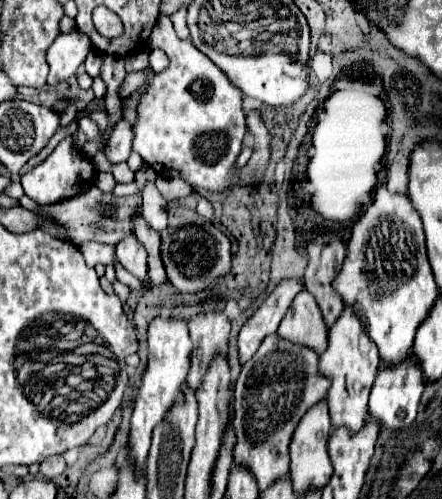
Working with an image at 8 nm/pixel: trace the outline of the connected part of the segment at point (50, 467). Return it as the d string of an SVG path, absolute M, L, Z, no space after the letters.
M60 455L60 457L50 457L50 459L46 459L44 463L40 463L40 473L42 473L46 479L58 477L64 469L66 469L66 461L64 461L62 455Z

